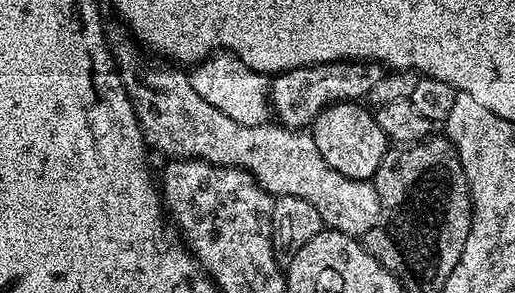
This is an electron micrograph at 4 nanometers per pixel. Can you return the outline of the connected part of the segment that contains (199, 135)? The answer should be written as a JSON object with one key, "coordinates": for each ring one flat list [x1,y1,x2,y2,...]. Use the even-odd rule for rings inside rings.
{"coordinates":[[107,20,104,25,106,42,118,66,118,73,122,76,128,99,136,111,136,119,142,128,142,138,151,150,159,149,166,159,193,157,195,161,246,169,258,181,259,187,274,197,296,195,296,199,308,199,308,203,312,203,312,207,320,211,320,219,325,228,335,229,349,237,365,238,366,233,372,231,372,227,376,227,380,219,380,195,376,195,373,180,348,179,348,175,332,171,332,167,324,163,324,155,320,155,320,150,309,132,287,129,286,126,277,123,245,126,236,119,216,111,216,107,212,107,210,103,200,99,200,95,196,95,189,76,181,68,146,69,145,63,138,58,140,49,130,30,121,20,113,20]]}

